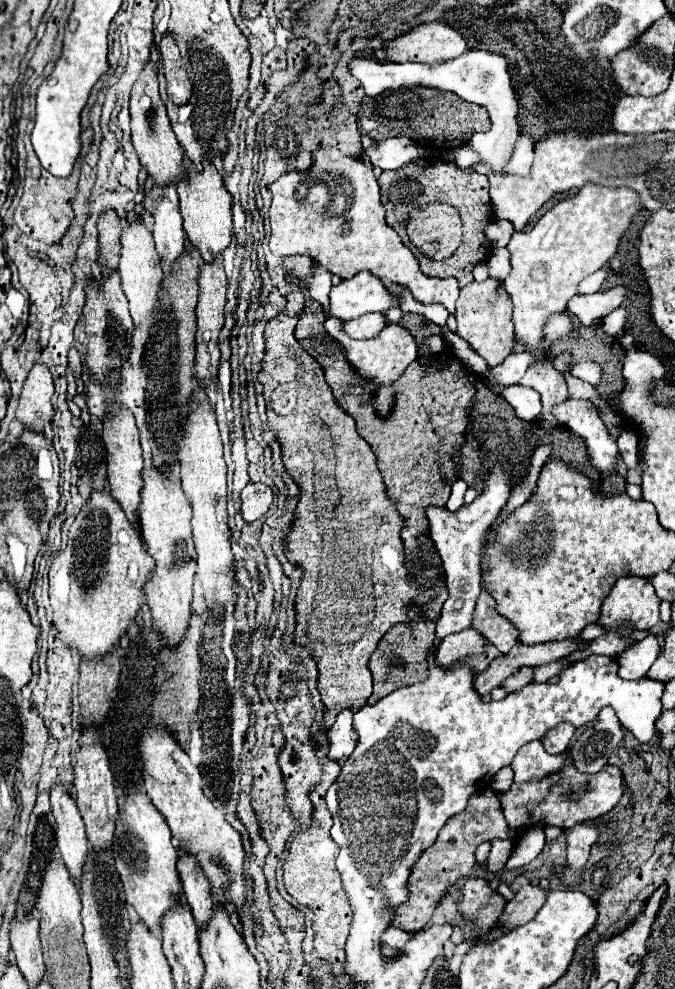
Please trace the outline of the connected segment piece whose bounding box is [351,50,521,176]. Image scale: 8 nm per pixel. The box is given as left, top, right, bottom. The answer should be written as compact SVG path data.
M467 50L463 56L457 56L455 60L447 60L443 64L419 64L419 62L405 62L405 64L383 64L377 60L363 60L355 58L351 62L353 76L363 84L365 94L369 98L375 98L387 90L395 88L411 88L411 86L427 86L427 88L439 88L449 90L457 96L461 96L467 102L475 102L479 106L485 106L491 116L491 130L485 134L475 134L467 146L479 156L481 164L489 166L489 172L493 176L503 176L501 168L509 162L513 144L517 142L521 130L517 126L517 100L511 86L511 74L509 74L509 62L503 54L493 54L487 50Z

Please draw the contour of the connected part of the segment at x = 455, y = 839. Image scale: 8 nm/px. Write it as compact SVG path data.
M479 790L471 796L467 808L461 814L455 814L445 828L441 828L437 842L427 848L427 852L423 852L423 856L417 860L417 864L413 866L411 878L409 878L409 890L411 896L409 900L397 908L395 918L393 918L393 926L403 928L407 932L419 932L427 926L433 910L437 908L439 900L447 894L447 888L451 884L459 884L461 880L465 880L471 872L471 868L475 866L475 850L479 844L487 842L487 840L495 840L495 838L513 838L515 834L507 828L507 822L503 818L503 810L501 810L501 800L499 796L491 790Z

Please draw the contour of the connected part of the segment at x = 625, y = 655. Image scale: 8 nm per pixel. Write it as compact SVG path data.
M649 634L641 642L637 642L633 648L627 648L619 654L619 676L621 678L643 678L655 658L659 656L659 638L655 634Z

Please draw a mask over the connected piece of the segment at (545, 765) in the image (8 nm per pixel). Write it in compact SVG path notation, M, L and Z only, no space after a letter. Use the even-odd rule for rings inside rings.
M541 742L525 744L511 762L511 768L515 772L515 784L521 784L533 778L543 778L559 770L561 766L563 766L563 758L547 754Z

